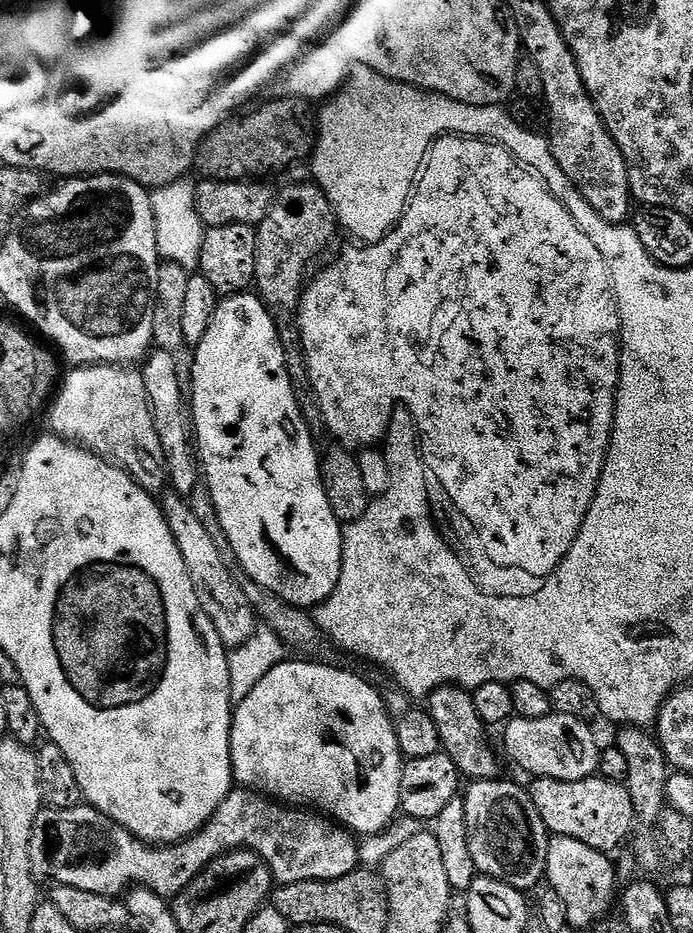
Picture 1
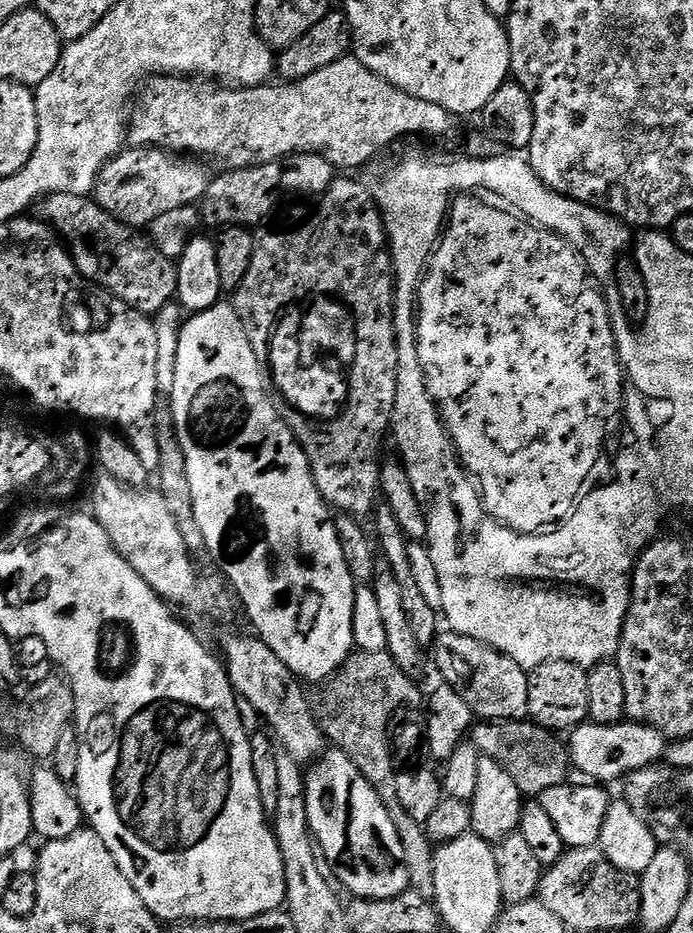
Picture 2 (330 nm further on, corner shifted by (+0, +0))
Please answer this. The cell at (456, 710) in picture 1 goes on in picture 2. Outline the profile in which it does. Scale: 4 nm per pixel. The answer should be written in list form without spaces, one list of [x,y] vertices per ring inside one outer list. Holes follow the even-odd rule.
[[[535,722],[524,723],[509,723],[501,727],[504,729],[494,733],[493,736],[490,729],[484,728],[477,734],[474,744],[481,753],[491,756],[494,762],[498,762],[506,769],[525,797],[532,798],[541,792],[550,790],[550,786],[565,783],[564,760],[566,764],[566,756],[563,751],[560,753],[552,745],[552,740],[548,737],[551,736],[549,729],[542,728]]]

